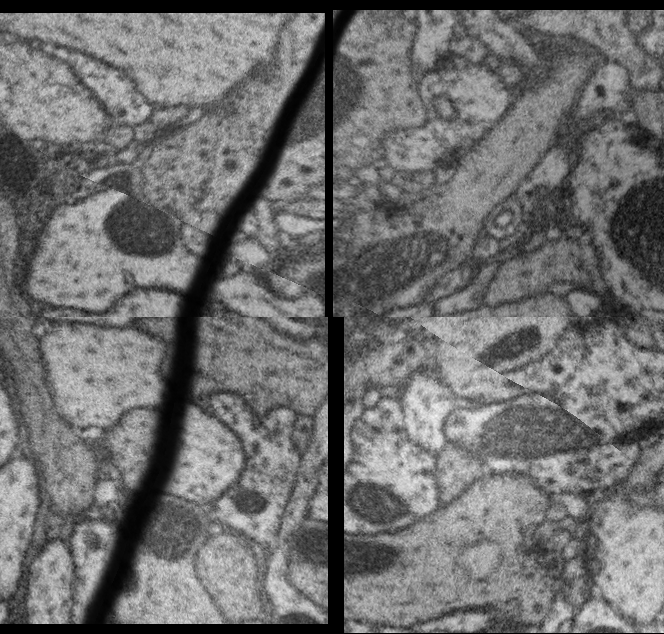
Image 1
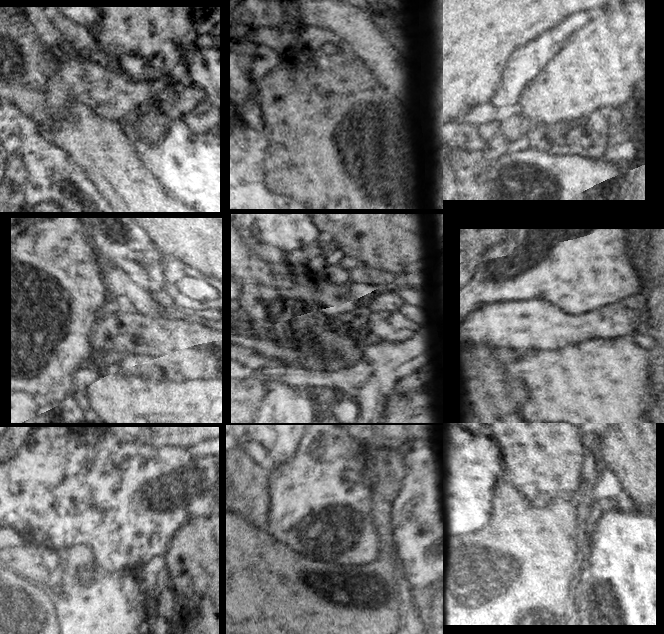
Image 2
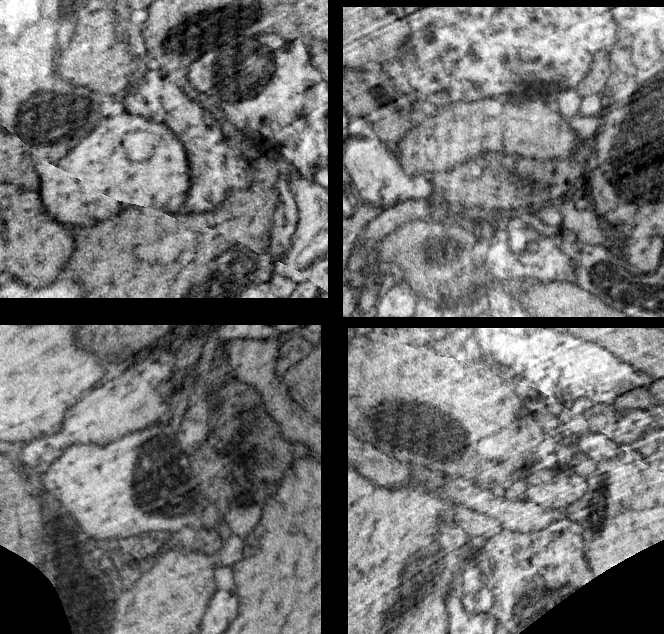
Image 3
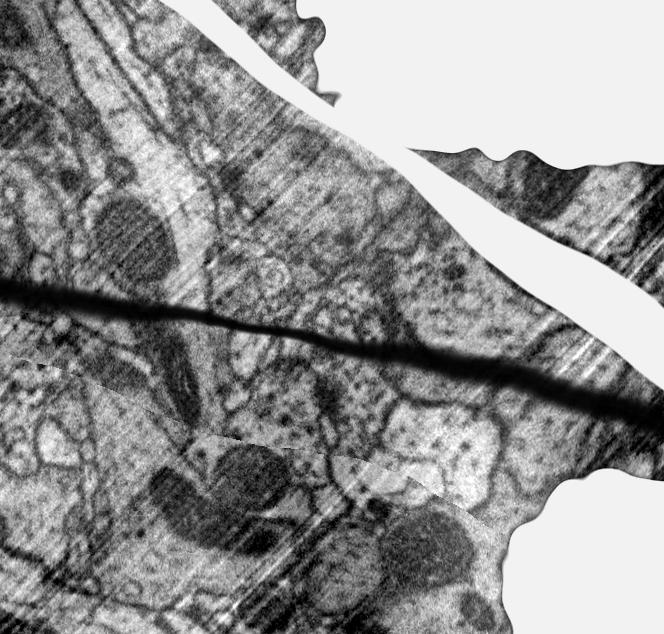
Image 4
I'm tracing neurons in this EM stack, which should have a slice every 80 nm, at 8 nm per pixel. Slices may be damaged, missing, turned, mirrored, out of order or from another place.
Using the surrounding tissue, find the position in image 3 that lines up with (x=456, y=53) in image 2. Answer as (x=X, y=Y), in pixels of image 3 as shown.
(x=281, y=595)

